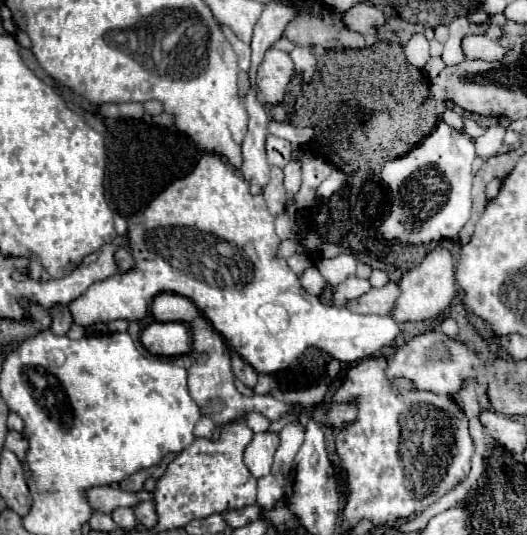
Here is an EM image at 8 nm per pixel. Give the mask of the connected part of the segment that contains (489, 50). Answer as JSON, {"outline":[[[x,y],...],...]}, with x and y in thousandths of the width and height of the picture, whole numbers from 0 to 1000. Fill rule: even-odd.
{"outline":[[[890,62],[875,77],[875,92],[886,110],[917,110],[917,114],[939,114],[958,103],[958,92],[943,84],[943,77],[924,73],[909,62]]]}

